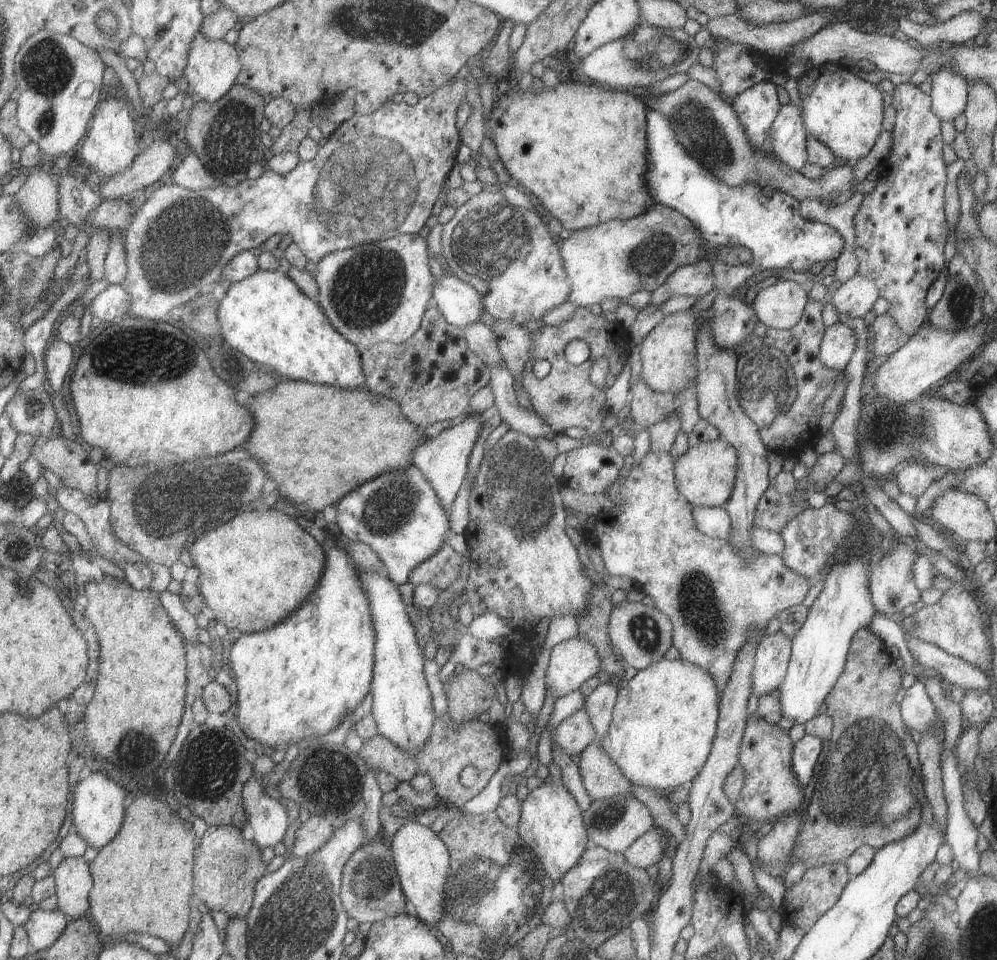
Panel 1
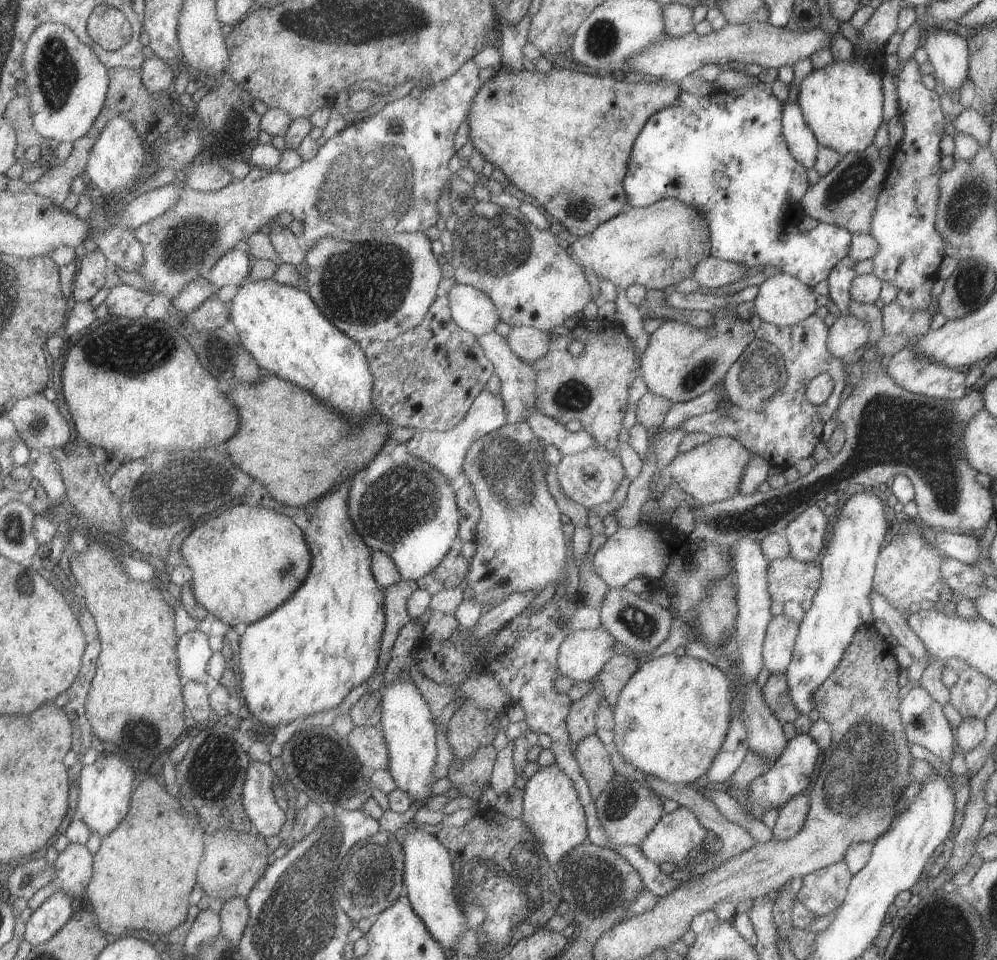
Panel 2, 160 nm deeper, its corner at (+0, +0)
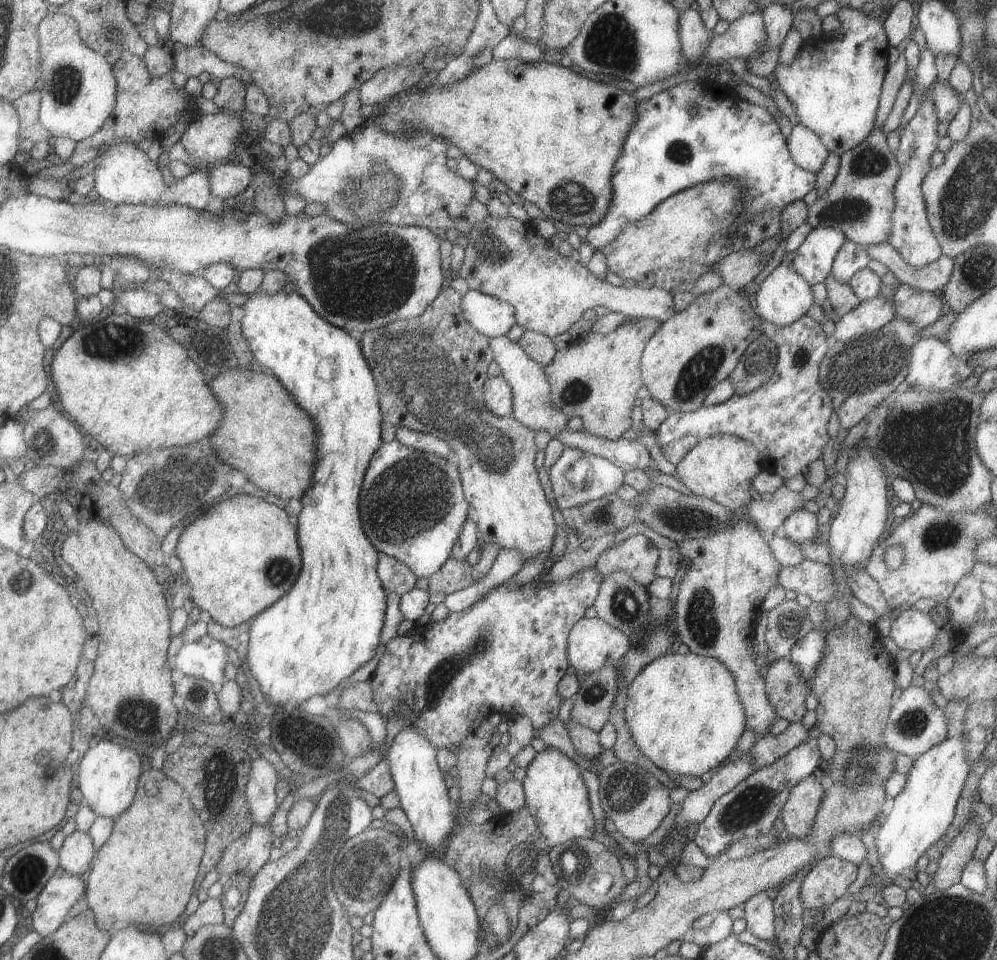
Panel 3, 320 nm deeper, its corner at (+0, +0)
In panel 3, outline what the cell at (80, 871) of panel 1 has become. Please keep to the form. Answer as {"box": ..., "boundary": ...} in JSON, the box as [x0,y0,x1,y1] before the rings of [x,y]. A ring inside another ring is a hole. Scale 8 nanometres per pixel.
{"box":[60,830,96,876],"boundary":[[[75,830],[64,839],[60,864],[69,874],[87,876],[96,859],[96,846],[90,833]]]}

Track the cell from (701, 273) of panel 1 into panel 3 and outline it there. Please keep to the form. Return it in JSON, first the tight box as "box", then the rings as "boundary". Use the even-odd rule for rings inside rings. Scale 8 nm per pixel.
{"box":[711,249,768,289],"boundary":[[[754,249],[735,251],[718,260],[711,271],[717,271],[729,288],[741,289],[761,272],[768,259]]]}

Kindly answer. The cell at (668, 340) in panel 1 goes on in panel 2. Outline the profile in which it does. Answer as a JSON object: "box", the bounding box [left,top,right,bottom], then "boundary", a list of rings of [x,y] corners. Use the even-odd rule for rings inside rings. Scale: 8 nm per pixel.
{"box":[639,306,754,403],"boundary":[[[734,306],[719,308],[713,314],[713,324],[707,328],[707,332],[690,324],[669,320],[663,321],[659,328],[648,334],[649,342],[639,362],[640,377],[647,391],[673,403],[683,403],[722,382],[731,364],[737,360],[745,346],[754,340],[749,321],[737,318],[733,312]]]}

